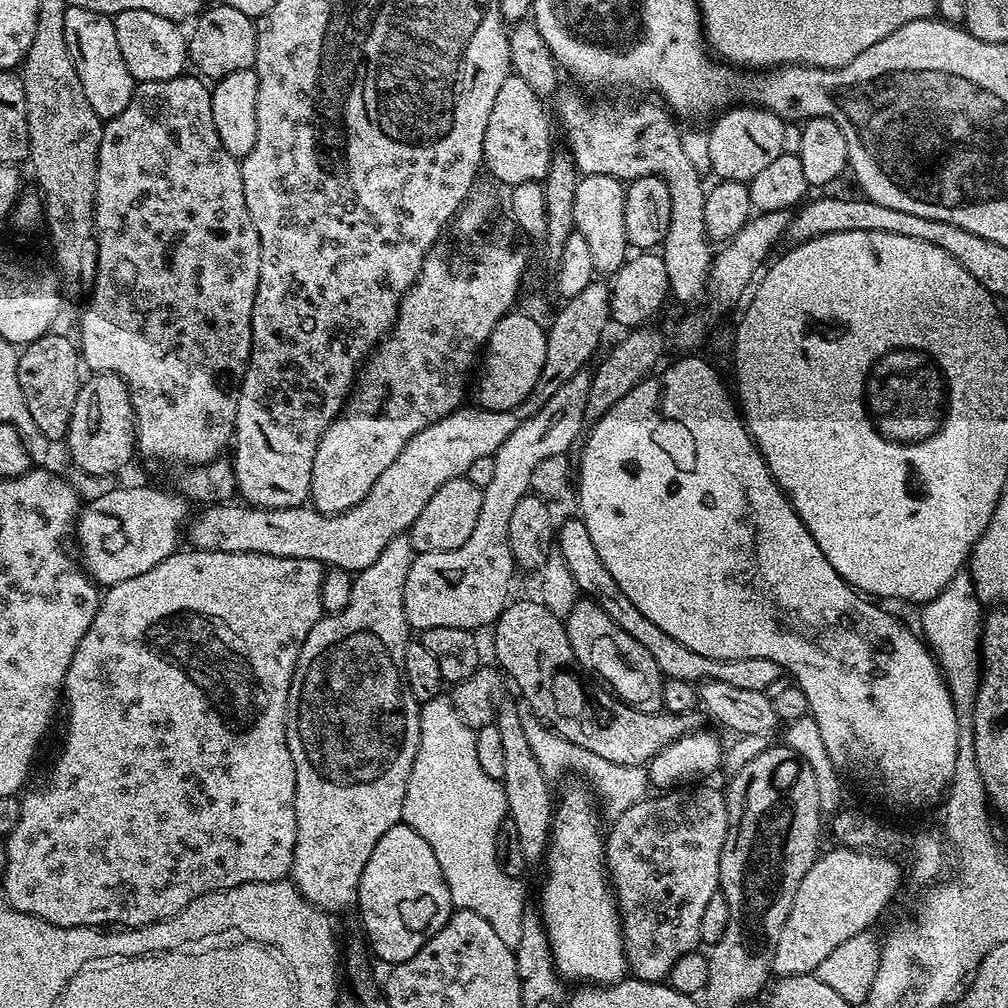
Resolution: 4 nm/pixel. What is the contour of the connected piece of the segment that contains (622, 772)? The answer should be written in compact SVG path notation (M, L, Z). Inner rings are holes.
M525 715L524 725L526 726L526 738L534 741L538 766L542 766L544 775L555 778L555 776L562 775L563 772L570 771L571 768L577 768L589 780L587 783L590 785L591 791L599 797L598 804L605 817L621 816L623 812L630 810L630 806L634 806L649 795L647 767L622 766L618 762L606 762L606 758L598 758L598 754L562 738L549 725L537 719L535 715Z

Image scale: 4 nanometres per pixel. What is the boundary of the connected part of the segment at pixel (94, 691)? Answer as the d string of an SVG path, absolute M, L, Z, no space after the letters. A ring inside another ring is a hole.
M177 550L173 556L158 562L154 570L146 570L146 574L138 574L138 578L126 578L126 582L111 585L101 595L100 605L94 614L94 622L90 622L90 630L82 634L82 642L78 642L78 650L74 650L74 658L68 667L62 689L63 699L68 699L68 725L64 728L64 745L52 764L52 773L45 784L37 788L29 787L20 796L20 814L18 826L10 830L10 834L3 841L6 846L6 866L2 870L4 884L2 891L14 910L22 914L30 914L50 922L54 926L63 928L100 928L101 926L119 926L121 929L144 928L148 924L157 924L160 920L169 920L177 916L194 898L205 896L218 890L226 890L234 886L242 886L250 882L274 882L283 880L291 873L294 858L294 842L296 841L296 815L294 814L294 798L296 797L296 771L294 762L290 758L290 746L286 742L286 718L288 717L288 695L290 682L298 662L298 654L306 642L306 634L320 620L324 607L320 591L324 581L325 565L316 560L306 558L278 558L261 552L201 552L199 550Z

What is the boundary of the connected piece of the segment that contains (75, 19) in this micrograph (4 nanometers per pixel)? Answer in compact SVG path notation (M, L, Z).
M69 7L65 12L65 38L69 46L74 70L78 70L78 82L86 94L90 106L107 122L122 114L130 106L134 81L126 62L122 62L122 50L118 50L118 38L114 34L113 17L104 16L94 10Z

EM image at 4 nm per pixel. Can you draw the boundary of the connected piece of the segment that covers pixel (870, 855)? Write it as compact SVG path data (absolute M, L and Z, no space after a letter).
M832 846L826 852L817 855L814 866L810 866L810 870L806 870L806 878L802 878L802 886L798 886L798 894L794 894L794 906L790 906L786 926L782 926L782 935L774 950L772 970L777 977L815 973L816 967L826 962L826 958L830 958L830 954L834 954L834 950L846 942L846 938L869 931L900 888L900 868L890 857L884 856L888 854L843 846Z

